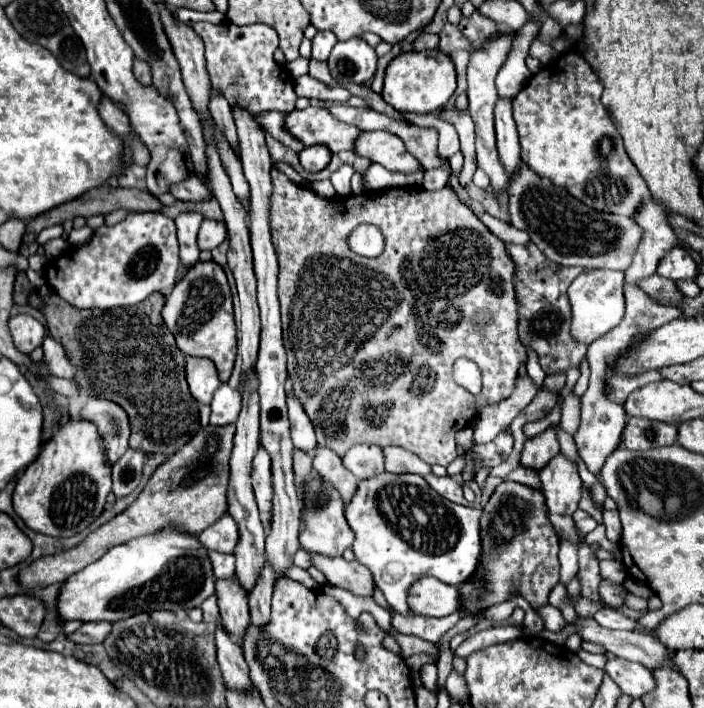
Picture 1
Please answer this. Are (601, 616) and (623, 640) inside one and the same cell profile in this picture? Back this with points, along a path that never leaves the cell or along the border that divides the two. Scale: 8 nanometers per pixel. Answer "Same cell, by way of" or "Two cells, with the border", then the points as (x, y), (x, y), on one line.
Two cells, with the border (593, 618), (602, 627), (605, 627), (606, 629), (626, 631), (638, 630)

